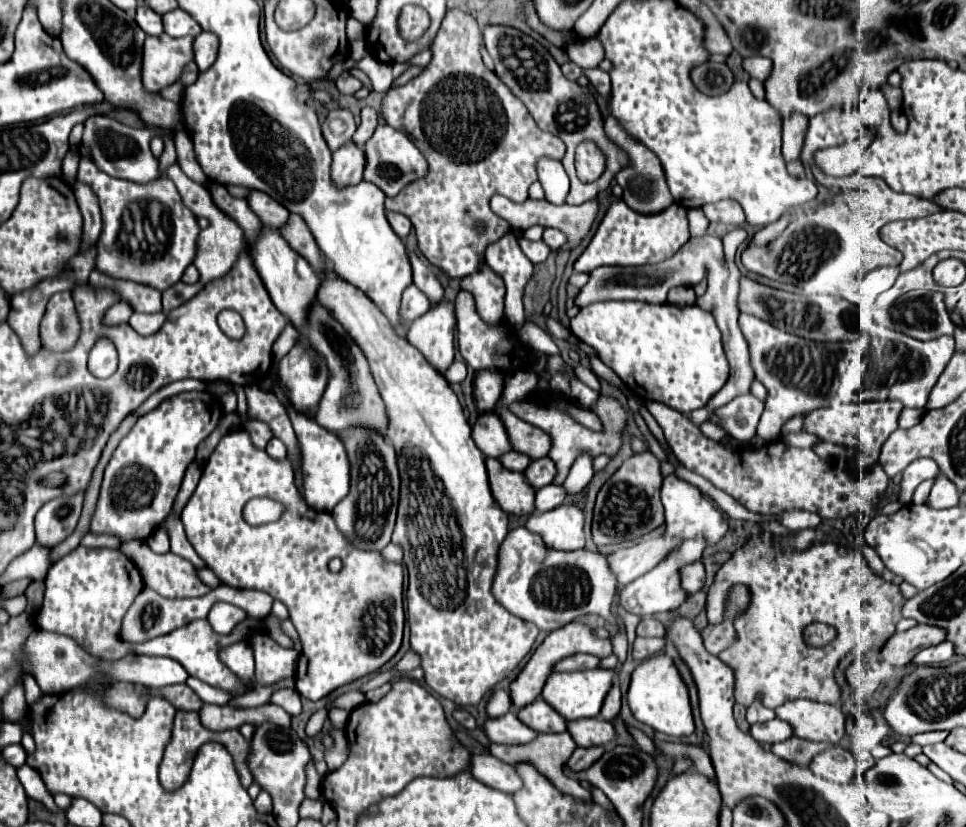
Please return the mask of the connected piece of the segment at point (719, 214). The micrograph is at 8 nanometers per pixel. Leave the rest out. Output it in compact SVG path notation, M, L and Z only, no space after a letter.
M720 201L702 207L706 219L710 223L726 223L726 225L742 225L746 221L744 211L734 201Z

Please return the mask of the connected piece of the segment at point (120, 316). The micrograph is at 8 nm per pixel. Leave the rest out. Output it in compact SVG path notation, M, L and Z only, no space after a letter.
M120 301L120 303L116 303L114 307L110 307L110 309L106 311L104 323L106 323L106 325L116 325L116 323L128 321L132 313L134 313L134 307L132 307L130 303L126 303L126 301Z

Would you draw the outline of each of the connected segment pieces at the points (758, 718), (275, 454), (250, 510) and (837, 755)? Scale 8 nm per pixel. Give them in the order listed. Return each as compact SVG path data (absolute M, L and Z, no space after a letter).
M754 703L754 705L750 705L748 711L746 711L746 721L748 721L750 725L762 723L762 721L770 721L770 719L774 719L774 717L776 717L776 713L774 713L772 709L764 707L762 703Z
M270 439L270 443L266 445L266 453L272 459L286 459L287 457L287 449L280 439Z
M252 499L244 507L244 519L250 525L276 521L276 519L280 519L282 513L284 513L284 505L269 499Z
M830 747L812 759L810 769L812 769L812 773L816 773L828 781L848 783L856 777L858 765L856 765L854 755L848 749Z

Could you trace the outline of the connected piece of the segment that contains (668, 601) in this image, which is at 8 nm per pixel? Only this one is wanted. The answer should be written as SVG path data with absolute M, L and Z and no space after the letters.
M698 537L698 539L692 539L692 541L684 541L680 545L680 549L676 549L672 555L666 557L666 561L662 561L658 567L654 567L652 571L648 571L646 575L630 581L628 585L624 585L620 591L618 591L618 603L634 613L634 615L656 615L656 613L664 613L664 611L672 611L672 609L678 609L684 599L688 597L682 587L680 587L680 567L686 565L686 563L692 563L692 561L698 561L702 559L702 553L706 549L706 539Z

